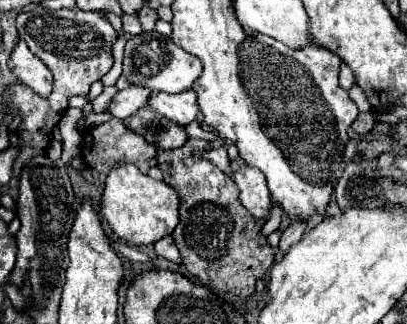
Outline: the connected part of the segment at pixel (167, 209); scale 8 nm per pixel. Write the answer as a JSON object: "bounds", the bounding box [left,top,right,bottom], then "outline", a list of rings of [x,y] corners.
{"bounds":[101,162,179,246],"outline":[[[123,162],[115,166],[105,180],[105,192],[101,198],[101,214],[109,222],[111,230],[125,242],[133,246],[147,246],[161,240],[165,234],[171,234],[179,222],[179,196],[175,190],[165,184],[149,178],[137,166]]]}

